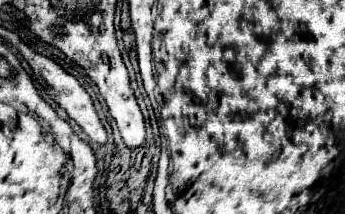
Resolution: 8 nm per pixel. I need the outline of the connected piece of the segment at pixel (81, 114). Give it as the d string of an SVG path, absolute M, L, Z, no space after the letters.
M26 44L22 46L20 54L22 54L22 56L26 58L26 62L30 64L34 76L36 76L36 78L42 78L46 84L50 84L54 102L60 104L60 106L68 112L68 116L74 118L74 120L80 124L80 128L88 134L88 138L90 138L92 142L106 144L106 130L104 130L104 126L100 124L100 118L98 118L98 114L96 114L96 110L94 110L94 104L92 104L92 98L90 98L88 92L80 86L80 82L78 82L72 74L68 74L66 70L62 70L54 60L46 58L46 56L42 56L42 54L36 54L36 52L34 52L32 48L28 48Z

